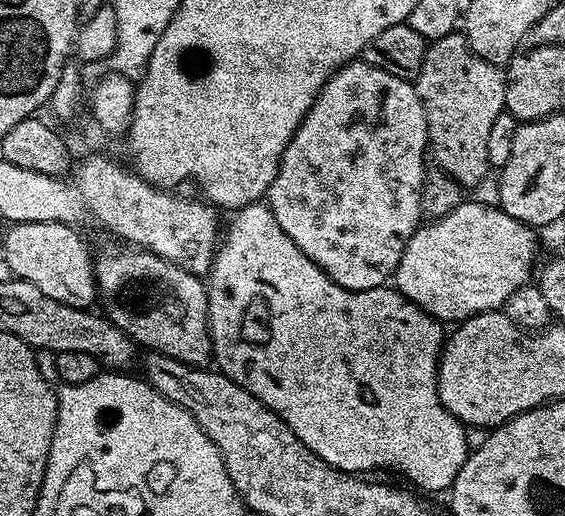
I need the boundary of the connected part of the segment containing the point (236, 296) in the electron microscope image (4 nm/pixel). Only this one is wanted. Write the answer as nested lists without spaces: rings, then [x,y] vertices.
[[[262,201],[242,206],[230,215],[231,223],[226,223],[221,234],[221,241],[215,252],[215,262],[211,265],[211,273],[206,279],[207,288],[207,322],[211,326],[211,348],[213,362],[220,374],[229,380],[241,384],[245,392],[257,396],[263,406],[268,406],[288,428],[325,464],[344,474],[362,475],[362,470],[396,470],[404,474],[412,487],[420,486],[423,490],[450,491],[457,480],[457,472],[465,464],[469,453],[469,434],[462,422],[451,415],[439,399],[439,356],[443,352],[445,326],[439,319],[426,314],[421,307],[413,304],[404,294],[390,285],[369,288],[368,290],[346,290],[341,288],[327,273],[289,236],[285,236],[285,228],[277,224],[270,206]]]

